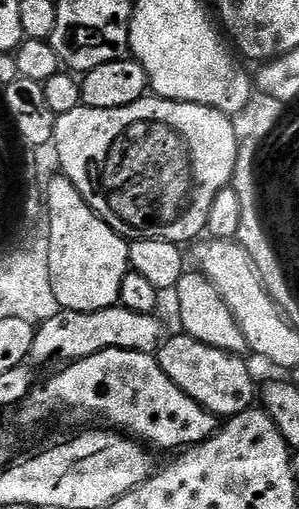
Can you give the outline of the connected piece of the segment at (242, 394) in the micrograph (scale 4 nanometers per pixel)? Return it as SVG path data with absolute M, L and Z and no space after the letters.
M183 334L170 336L161 343L155 358L162 366L166 378L170 378L178 390L194 398L198 406L213 412L218 418L236 416L253 407L258 396L258 384L252 381L252 372L243 364L245 361L241 357L214 350L214 346L206 346Z

